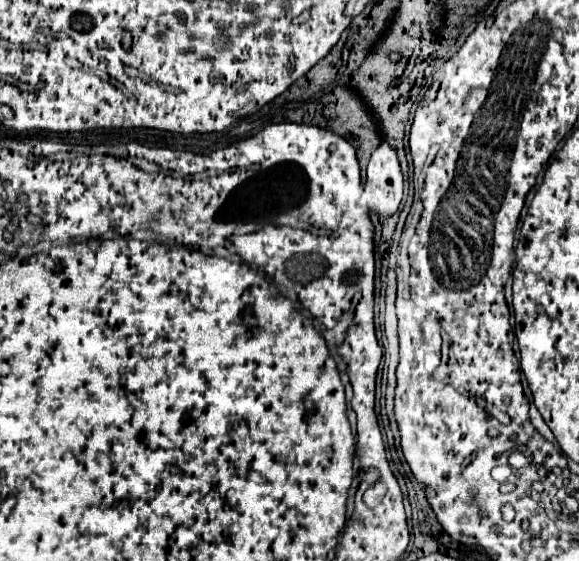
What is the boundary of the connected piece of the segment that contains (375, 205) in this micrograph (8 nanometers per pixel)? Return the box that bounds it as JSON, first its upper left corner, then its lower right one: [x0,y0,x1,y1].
[360,142,404,218]

